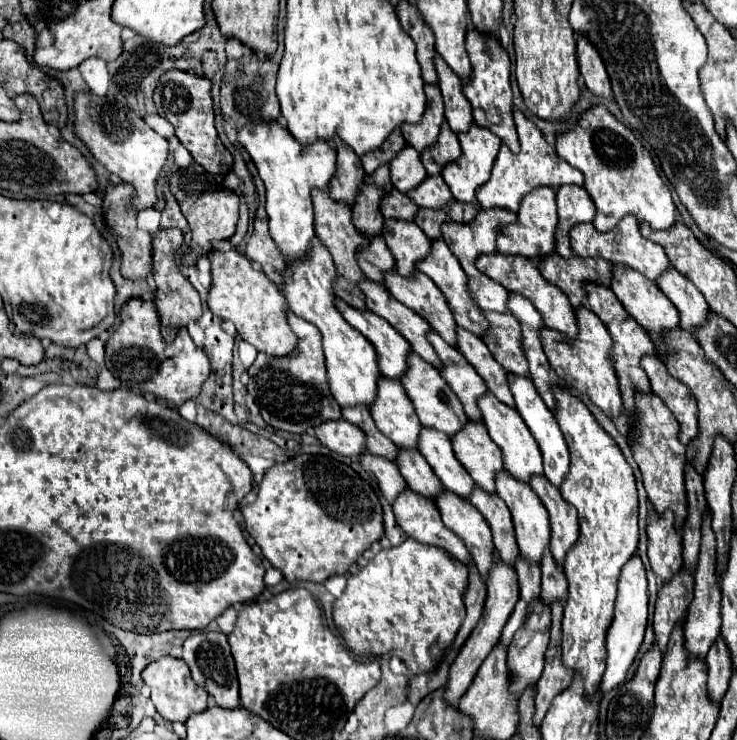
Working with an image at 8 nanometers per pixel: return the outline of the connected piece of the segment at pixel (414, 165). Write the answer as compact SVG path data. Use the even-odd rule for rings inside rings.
M405 147L391 163L391 181L395 185L397 191L401 193L409 193L411 189L419 187L427 173L425 173L425 167L421 163L421 157L417 151L411 151L411 147Z

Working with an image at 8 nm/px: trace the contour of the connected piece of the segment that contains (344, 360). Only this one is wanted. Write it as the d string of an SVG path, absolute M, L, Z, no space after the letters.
M315 239L315 255L311 255L311 263L289 263L289 267L283 271L283 295L289 303L289 309L297 317L313 323L323 335L327 377L335 401L341 407L363 405L371 409L377 399L377 383L381 375L377 363L379 357L375 347L363 335L359 335L359 331L355 331L339 313L335 305L335 277L337 269L329 251Z

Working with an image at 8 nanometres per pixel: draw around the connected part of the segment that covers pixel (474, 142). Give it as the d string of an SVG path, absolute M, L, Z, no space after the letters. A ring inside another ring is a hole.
M473 123L467 133L459 135L459 143L461 143L463 155L457 159L457 163L451 163L451 165L445 167L443 179L445 179L445 183L449 185L453 197L459 203L469 203L469 205L479 207L479 203L475 199L475 191L483 183L487 183L489 173L491 173L491 167L493 167L493 161L495 161L495 157L499 153L499 147L501 147L501 139L495 133L491 133L491 131L483 129L483 127L475 127L475 123Z

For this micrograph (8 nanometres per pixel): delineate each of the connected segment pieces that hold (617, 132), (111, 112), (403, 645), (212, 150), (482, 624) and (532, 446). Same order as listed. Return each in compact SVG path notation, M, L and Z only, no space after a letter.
M593 105L577 127L557 137L557 155L585 175L585 189L591 195L597 217L595 229L607 233L617 227L625 215L637 217L651 229L671 229L677 223L677 207L671 191L659 177L649 151L641 145L631 129L617 121L603 105Z
M79 93L75 99L75 133L91 149L91 153L117 177L135 187L133 205L135 209L151 209L157 203L155 183L167 163L169 141L157 135L135 111L121 107L107 97L93 93Z
M407 537L401 545L381 549L365 567L347 577L347 587L333 603L333 621L349 649L373 655L397 655L411 673L423 673L435 667L443 651L453 643L457 629L463 623L463 591L467 587L467 567L453 559L447 551L419 543Z
M167 71L161 75L153 99L157 105L157 113L175 127L177 139L189 149L195 161L211 175L225 175L227 167L225 167L225 159L221 153L225 145L221 143L217 129L215 129L211 81L205 77L185 73L185 71Z
M499 559L495 561L495 571L491 571L491 579L487 579L487 601L485 601L485 609L483 615L477 623L477 627L473 629L473 633L469 635L469 639L465 641L465 645L461 647L457 659L451 663L449 667L449 677L447 677L447 685L445 685L445 703L449 707L457 707L459 699L465 695L465 691L469 689L469 685L473 683L481 663L487 659L487 655L493 651L493 647L499 643L499 635L509 619L509 615L513 613L515 605L519 599L519 585L517 585L517 575L515 569L501 563Z
M487 393L481 403L479 403L481 411L483 411L483 423L491 435L491 439L501 447L503 451L503 461L505 461L505 471L509 471L517 481L523 483L531 483L531 477L543 477L543 455L541 449L535 441L535 437L531 435L529 427L523 423L521 415L507 407L505 403L501 403L499 399L495 399L495 395Z

